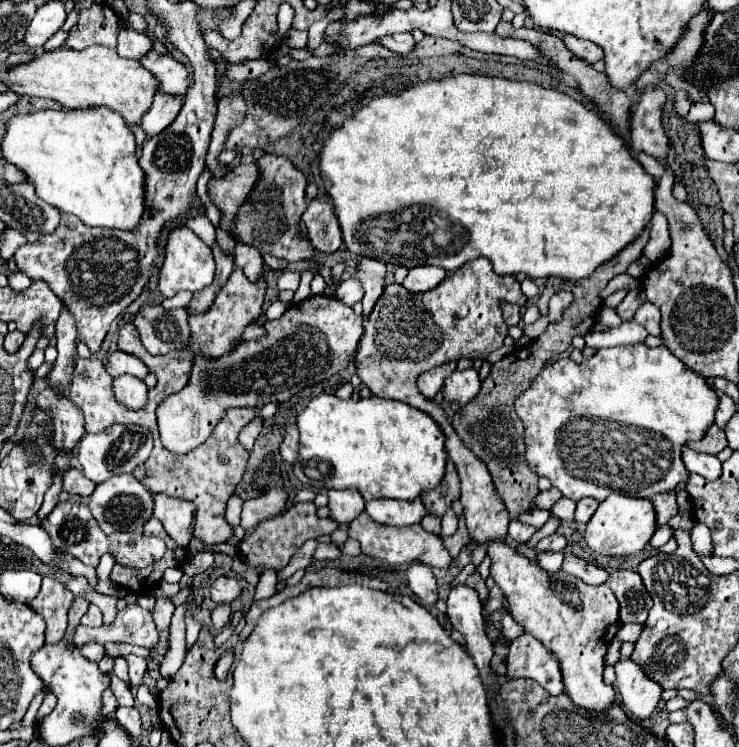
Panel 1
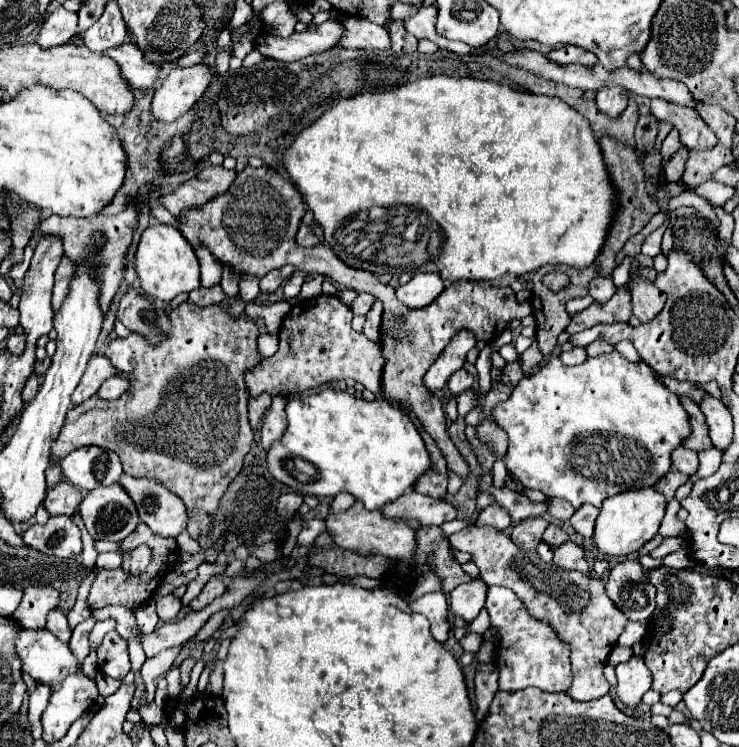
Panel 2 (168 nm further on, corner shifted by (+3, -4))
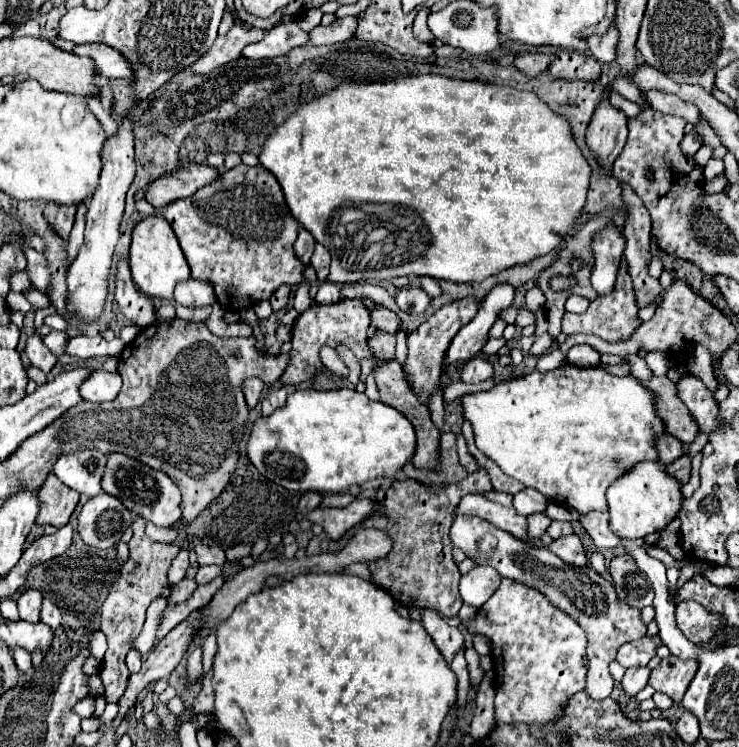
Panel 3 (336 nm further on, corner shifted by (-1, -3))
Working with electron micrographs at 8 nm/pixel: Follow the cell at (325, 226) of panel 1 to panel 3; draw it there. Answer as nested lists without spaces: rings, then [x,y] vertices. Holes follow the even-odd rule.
[[[301,226],[297,242],[295,242],[295,254],[297,254],[297,258],[303,260],[303,262],[309,262],[309,258],[313,254],[313,246],[315,246],[315,238]]]

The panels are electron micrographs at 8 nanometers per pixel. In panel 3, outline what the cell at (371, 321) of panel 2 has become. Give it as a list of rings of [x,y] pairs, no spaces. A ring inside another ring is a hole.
[[[375,330],[375,336],[369,338],[369,346],[373,350],[373,354],[379,356],[379,360],[391,360],[395,354],[395,334],[383,332],[383,330]]]

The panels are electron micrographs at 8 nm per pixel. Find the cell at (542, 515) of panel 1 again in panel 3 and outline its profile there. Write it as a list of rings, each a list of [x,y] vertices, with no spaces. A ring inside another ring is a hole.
[[[477,566],[461,578],[459,594],[467,606],[473,606],[479,610],[495,594],[499,582],[501,582],[501,576],[495,570]]]

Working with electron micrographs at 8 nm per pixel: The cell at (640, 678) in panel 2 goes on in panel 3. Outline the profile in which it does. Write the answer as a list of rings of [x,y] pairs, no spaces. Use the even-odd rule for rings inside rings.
[[[629,668],[623,676],[623,690],[627,696],[637,696],[637,692],[641,692],[647,682],[649,682],[649,674],[651,670],[649,668]]]

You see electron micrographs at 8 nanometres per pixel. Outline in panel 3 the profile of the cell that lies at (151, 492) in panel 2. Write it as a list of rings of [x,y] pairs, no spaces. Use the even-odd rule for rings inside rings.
[[[123,454],[107,456],[107,472],[103,478],[103,490],[121,498],[121,502],[133,514],[147,518],[155,526],[173,526],[181,520],[181,508],[179,508],[181,492],[175,486],[175,482],[171,482],[165,472],[153,470],[133,458],[123,458]]]

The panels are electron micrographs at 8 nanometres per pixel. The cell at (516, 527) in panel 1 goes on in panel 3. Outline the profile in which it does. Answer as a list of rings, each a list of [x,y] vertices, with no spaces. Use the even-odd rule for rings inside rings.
[[[529,514],[527,520],[529,520],[527,532],[529,532],[531,538],[541,538],[545,534],[545,530],[549,528],[549,524],[551,524],[551,518],[545,516],[545,514]]]

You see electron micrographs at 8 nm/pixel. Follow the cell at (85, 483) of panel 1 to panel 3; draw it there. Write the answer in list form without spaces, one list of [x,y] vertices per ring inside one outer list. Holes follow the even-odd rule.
[[[49,474],[45,484],[39,490],[41,494],[41,512],[37,516],[37,524],[51,524],[51,526],[65,526],[79,504],[79,492],[65,486],[55,474]]]

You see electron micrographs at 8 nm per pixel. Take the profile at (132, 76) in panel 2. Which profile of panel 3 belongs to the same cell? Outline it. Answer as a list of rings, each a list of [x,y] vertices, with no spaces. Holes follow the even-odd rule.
[[[83,44],[75,48],[75,54],[89,56],[97,64],[97,72],[107,78],[131,78],[135,74],[133,64],[119,52],[113,50],[109,44]]]

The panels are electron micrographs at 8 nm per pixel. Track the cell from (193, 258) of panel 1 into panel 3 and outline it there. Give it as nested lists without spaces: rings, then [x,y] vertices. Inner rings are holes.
[[[149,216],[135,226],[131,252],[129,252],[129,266],[131,266],[135,284],[139,286],[139,290],[143,294],[155,296],[155,298],[165,298],[165,300],[173,298],[177,282],[191,278],[191,270],[185,260],[185,254],[179,246],[179,240],[163,216]]]

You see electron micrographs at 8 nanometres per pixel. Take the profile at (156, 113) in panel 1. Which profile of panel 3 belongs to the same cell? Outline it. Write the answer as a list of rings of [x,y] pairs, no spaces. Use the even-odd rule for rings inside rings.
[[[233,24],[233,28],[225,36],[219,36],[215,46],[211,46],[209,52],[205,52],[191,66],[191,70],[193,70],[195,76],[205,76],[205,74],[209,74],[211,70],[215,70],[219,66],[241,58],[243,48],[251,42],[261,40],[261,38],[263,38],[263,30],[245,30],[239,24]]]

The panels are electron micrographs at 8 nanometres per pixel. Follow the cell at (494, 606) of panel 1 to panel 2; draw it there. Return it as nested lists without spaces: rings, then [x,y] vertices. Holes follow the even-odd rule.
[[[470,633],[464,636],[459,643],[465,651],[476,653],[479,650],[482,641],[482,635]]]

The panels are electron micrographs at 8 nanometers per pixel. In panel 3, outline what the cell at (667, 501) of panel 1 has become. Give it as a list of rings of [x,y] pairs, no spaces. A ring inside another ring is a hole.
[[[685,446],[685,456],[681,456],[679,462],[673,462],[673,464],[665,466],[665,470],[667,470],[667,474],[673,476],[679,484],[685,484],[685,482],[689,480],[689,476],[691,476],[691,458],[687,456],[687,446]]]

